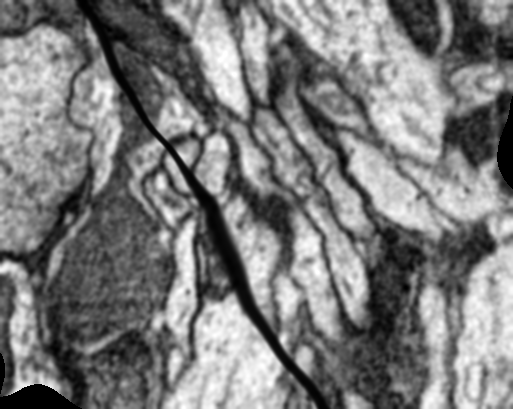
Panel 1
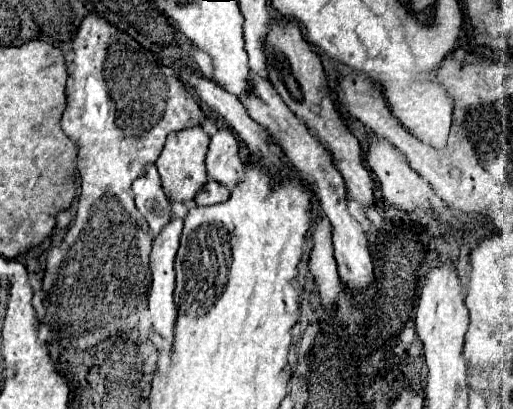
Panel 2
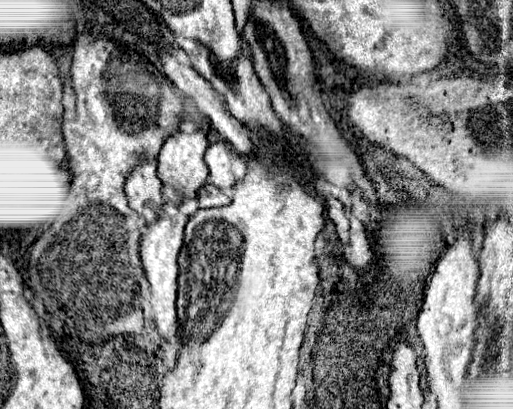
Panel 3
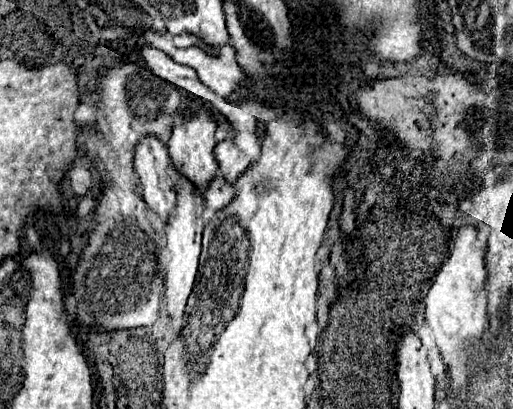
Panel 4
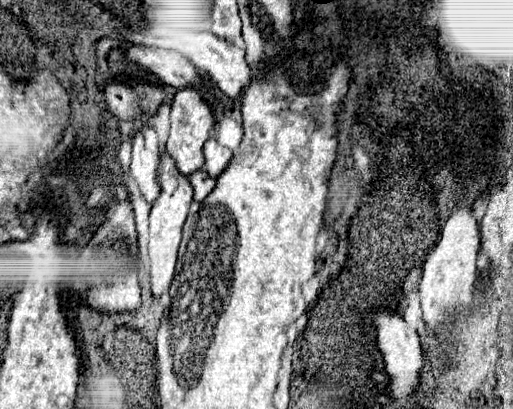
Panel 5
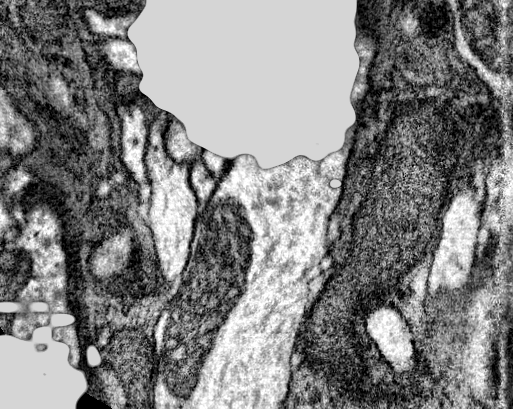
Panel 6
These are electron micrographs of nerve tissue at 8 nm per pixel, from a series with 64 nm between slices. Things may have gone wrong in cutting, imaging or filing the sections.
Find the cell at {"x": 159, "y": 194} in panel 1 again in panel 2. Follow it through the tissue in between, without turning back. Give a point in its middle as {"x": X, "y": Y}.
{"x": 152, "y": 202}

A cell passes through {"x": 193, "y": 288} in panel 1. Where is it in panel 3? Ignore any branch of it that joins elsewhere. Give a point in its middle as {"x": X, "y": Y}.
{"x": 164, "y": 235}

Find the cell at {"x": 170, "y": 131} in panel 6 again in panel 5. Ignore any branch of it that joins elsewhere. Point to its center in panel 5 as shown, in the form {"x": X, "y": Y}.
{"x": 191, "y": 123}

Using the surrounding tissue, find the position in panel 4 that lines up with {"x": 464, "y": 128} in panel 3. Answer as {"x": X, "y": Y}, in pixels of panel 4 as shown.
{"x": 448, "y": 124}

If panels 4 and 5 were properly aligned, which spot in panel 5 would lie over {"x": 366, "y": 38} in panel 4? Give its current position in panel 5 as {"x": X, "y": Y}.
{"x": 375, "y": 46}

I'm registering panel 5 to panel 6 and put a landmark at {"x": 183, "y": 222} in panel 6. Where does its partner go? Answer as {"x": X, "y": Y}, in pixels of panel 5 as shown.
{"x": 177, "y": 220}

